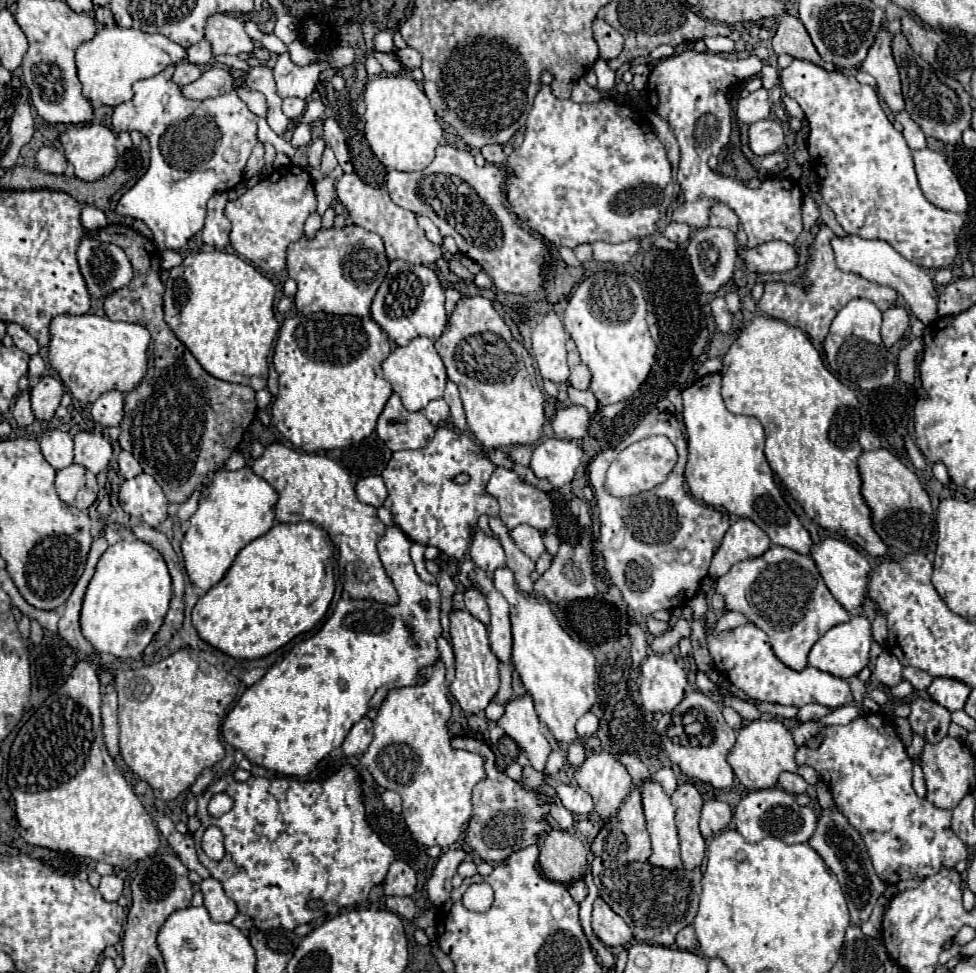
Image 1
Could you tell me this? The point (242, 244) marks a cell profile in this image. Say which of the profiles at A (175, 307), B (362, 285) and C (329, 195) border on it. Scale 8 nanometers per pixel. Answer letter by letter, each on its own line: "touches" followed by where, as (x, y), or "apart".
A: touches (243, 258)
B: touches (287, 247)
C: touches (314, 195)

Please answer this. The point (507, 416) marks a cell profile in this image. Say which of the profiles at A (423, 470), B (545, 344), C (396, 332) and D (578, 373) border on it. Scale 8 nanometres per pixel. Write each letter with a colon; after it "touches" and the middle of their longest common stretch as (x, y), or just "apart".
A: touches (476, 441)
B: touches (535, 365)
C: touches (443, 330)
D: apart

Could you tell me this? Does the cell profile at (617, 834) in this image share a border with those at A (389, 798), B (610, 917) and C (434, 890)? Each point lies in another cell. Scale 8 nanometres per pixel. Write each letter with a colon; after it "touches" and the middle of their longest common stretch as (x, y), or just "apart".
A: apart
B: apart
C: apart

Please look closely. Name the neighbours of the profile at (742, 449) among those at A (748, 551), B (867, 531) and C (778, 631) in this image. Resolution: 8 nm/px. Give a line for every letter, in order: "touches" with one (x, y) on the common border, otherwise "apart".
A: touches (757, 525)
B: touches (747, 415)
C: touches (791, 549)

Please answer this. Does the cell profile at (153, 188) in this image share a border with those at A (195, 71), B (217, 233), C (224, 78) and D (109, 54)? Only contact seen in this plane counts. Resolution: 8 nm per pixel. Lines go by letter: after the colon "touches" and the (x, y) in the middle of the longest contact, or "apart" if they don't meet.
A: touches (172, 78)
B: touches (206, 209)
C: touches (202, 99)
D: touches (142, 79)

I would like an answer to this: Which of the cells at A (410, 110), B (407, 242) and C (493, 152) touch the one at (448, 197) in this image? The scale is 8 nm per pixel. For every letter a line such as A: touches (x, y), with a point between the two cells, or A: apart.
A: touches (420, 169)
B: touches (397, 204)
C: touches (494, 165)

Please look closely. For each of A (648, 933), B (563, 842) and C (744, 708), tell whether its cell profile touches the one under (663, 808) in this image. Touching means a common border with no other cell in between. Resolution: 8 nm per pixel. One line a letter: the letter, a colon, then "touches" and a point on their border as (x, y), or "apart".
A: touches (663, 867)
B: apart
C: apart

